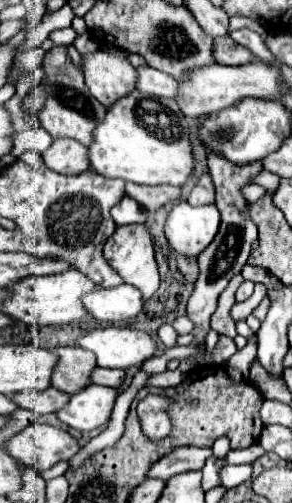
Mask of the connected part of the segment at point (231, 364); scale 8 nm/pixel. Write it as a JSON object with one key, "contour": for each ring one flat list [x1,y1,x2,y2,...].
{"contour":[[256,336,248,338,248,344,238,350,228,362,226,362,226,374,230,378,230,382,242,382,248,380,248,370,252,360,256,358]]}

